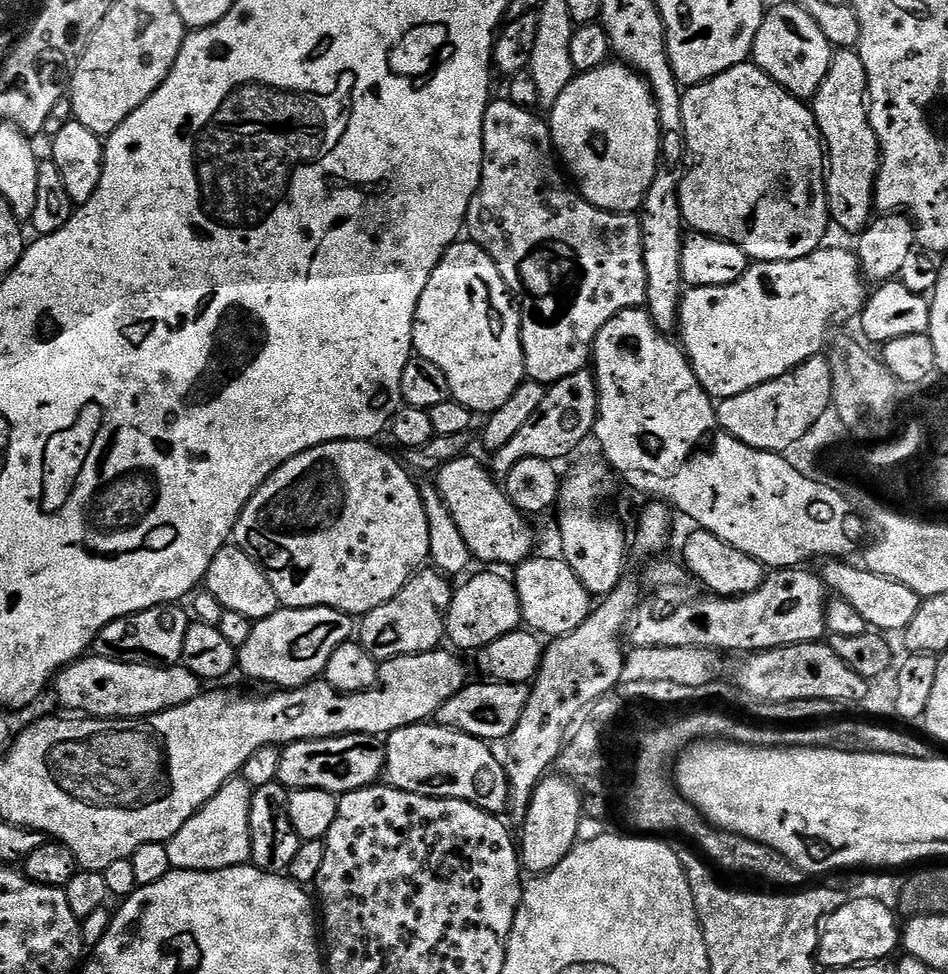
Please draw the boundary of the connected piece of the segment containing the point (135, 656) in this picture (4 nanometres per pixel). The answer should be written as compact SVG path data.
M159 604L150 610L135 612L132 616L123 616L107 624L96 635L91 651L97 656L126 662L127 664L162 664L171 666L184 659L186 632L190 623L190 612L187 607L175 604Z

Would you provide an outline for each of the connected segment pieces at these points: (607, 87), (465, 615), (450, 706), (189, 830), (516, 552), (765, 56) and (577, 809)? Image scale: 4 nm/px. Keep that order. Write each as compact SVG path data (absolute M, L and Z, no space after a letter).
M609 62L601 68L581 72L573 76L566 90L562 90L562 98L554 102L550 116L555 151L563 167L572 171L571 179L580 183L580 195L594 207L607 212L635 213L644 203L644 195L654 178L656 165L660 162L658 110L652 97L652 89L643 76L619 62Z
M484 571L488 572L480 572L477 576L469 575L463 581L465 584L461 588L457 587L452 593L446 636L450 644L452 640L453 649L479 650L494 642L494 638L502 638L502 634L510 634L521 627L520 602L515 583L509 577L507 580L506 577L499 576L496 573L499 571Z
M469 682L462 690L458 690L454 698L450 698L437 710L434 717L435 723L442 725L443 728L465 732L485 742L507 741L508 735L512 733L514 726L518 726L522 718L529 689L523 684L479 683Z
M233 778L206 802L174 834L174 838L168 840L168 853L173 869L178 872L213 872L214 870L226 870L236 868L239 864L248 864L251 861L250 854L250 802L254 789L243 778Z
M471 454L446 462L446 466L435 473L434 483L450 514L454 514L454 522L477 561L485 560L488 566L519 566L533 555L529 517L513 506L507 492L497 483L491 471L485 465L483 468Z
M799 3L780 4L777 8L769 7L764 13L764 21L756 35L752 47L754 63L764 73L797 98L811 98L822 86L826 70L830 70L834 49L826 34L818 30L818 22L806 14Z
M563 775L545 776L534 790L530 806L526 810L526 818L518 828L521 865L527 871L529 868L529 873L532 874L554 870L554 866L558 866L558 862L562 862L562 858L566 858L566 854L570 854L581 839L580 816L582 817L580 789Z

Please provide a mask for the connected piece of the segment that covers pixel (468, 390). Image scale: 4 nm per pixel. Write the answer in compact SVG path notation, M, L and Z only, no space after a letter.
M457 242L444 251L416 307L412 347L415 355L426 358L426 362L434 362L434 366L446 374L446 382L450 382L452 391L451 399L469 408L473 414L490 414L498 410L498 406L502 406L502 402L506 402L506 398L510 398L510 394L524 383L526 373L524 347L520 341L520 309L486 250L471 242Z

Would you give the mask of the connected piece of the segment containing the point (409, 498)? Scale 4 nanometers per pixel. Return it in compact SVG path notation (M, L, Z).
M335 440L322 446L314 446L278 466L258 486L258 490L246 502L242 514L236 523L234 533L235 547L241 548L252 561L264 571L270 586L274 586L274 594L278 594L281 605L285 608L333 608L339 612L347 612L353 618L363 617L365 612L382 606L382 602L390 602L406 586L406 582L415 576L420 564L429 559L430 526L426 522L426 510L422 506L420 484L414 479L413 473L399 459L396 460L388 452L379 448L379 443L370 440Z

